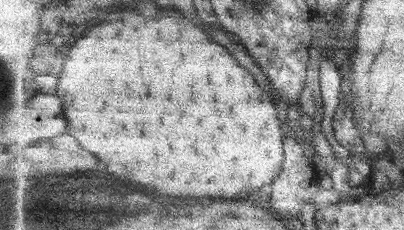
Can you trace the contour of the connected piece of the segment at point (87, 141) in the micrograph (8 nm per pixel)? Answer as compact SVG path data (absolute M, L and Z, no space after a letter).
M126 16L124 20L106 22L102 26L96 26L88 32L78 44L70 50L64 74L60 78L60 98L66 102L66 116L70 118L70 134L74 134L86 150L98 154L102 162L110 166L112 174L118 174L122 180L136 182L148 190L160 192L162 196L174 196L180 200L198 200L202 198L226 198L226 200L244 200L254 190L260 190L268 184L276 181L282 172L284 165L284 140L286 134L282 130L283 120L278 116L278 108L268 94L254 78L252 72L240 66L240 62L218 42L208 36L206 30L198 28L188 18L142 18L142 16Z

